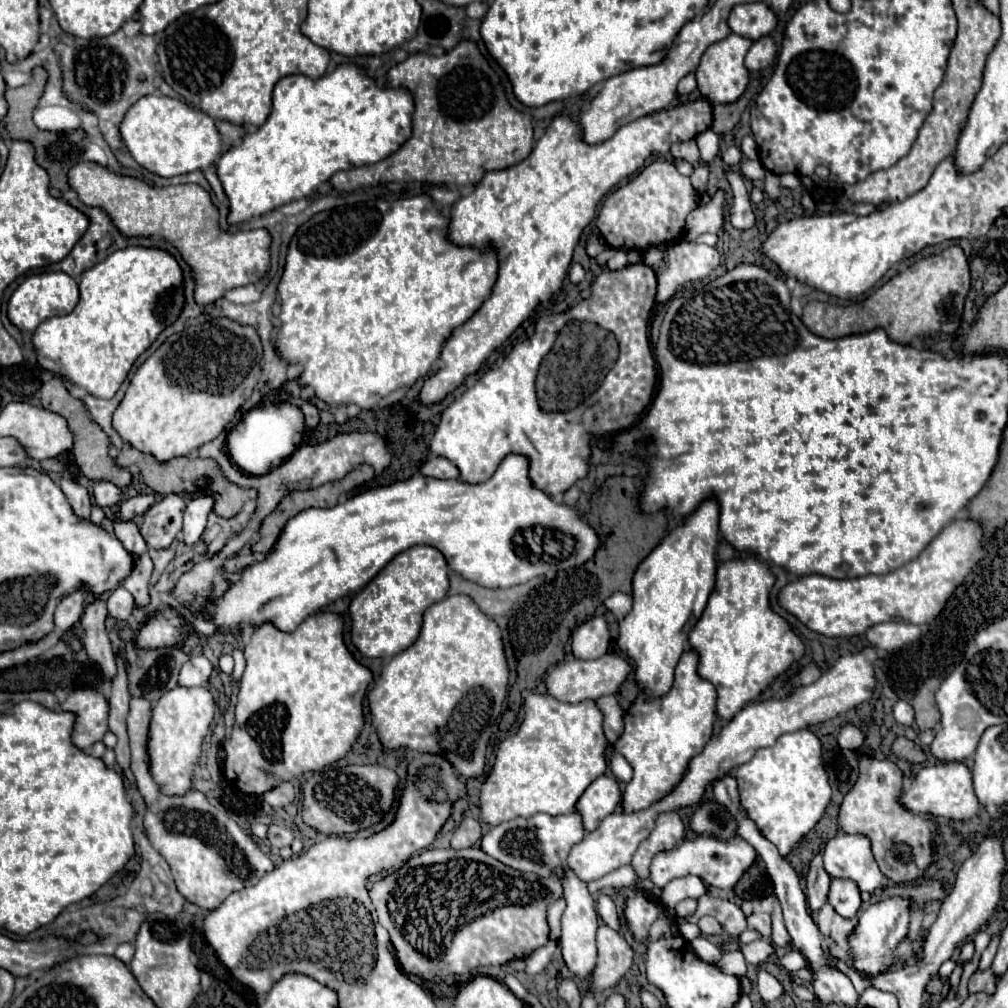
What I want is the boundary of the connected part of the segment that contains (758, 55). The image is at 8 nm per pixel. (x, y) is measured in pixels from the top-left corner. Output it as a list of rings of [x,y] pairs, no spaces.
[[[763,36],[759,40],[755,40],[745,56],[745,66],[749,72],[761,72],[765,70],[767,66],[773,64],[773,58],[775,58],[775,42],[771,36]]]

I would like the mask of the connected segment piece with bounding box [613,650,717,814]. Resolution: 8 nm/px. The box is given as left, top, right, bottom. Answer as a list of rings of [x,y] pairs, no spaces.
[[[693,650],[683,652],[669,694],[649,702],[639,694],[625,714],[625,732],[613,744],[613,750],[623,754],[633,768],[633,778],[621,798],[623,812],[627,814],[645,810],[665,798],[683,780],[691,758],[701,754],[713,734],[717,694],[711,682],[697,676],[697,662],[699,658]]]

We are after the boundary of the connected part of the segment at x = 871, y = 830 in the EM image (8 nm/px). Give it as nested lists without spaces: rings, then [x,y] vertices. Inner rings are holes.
[[[857,754],[857,762],[859,762],[859,778],[841,802],[841,810],[837,818],[839,828],[845,834],[861,834],[871,840],[873,856],[881,872],[889,880],[897,884],[915,880],[933,862],[933,856],[929,854],[929,844],[931,844],[931,830],[935,830],[935,824],[927,816],[909,814],[897,802],[903,788],[903,774],[891,760],[875,760]],[[893,844],[907,844],[911,848],[911,860],[895,858],[891,854]]]

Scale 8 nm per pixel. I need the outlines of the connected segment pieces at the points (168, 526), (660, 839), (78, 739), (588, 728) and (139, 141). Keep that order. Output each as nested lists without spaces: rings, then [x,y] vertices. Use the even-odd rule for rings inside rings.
[[[169,494],[157,504],[153,504],[141,524],[141,536],[149,548],[165,550],[181,532],[181,518],[185,510],[185,500],[179,494]]]
[[[661,812],[655,820],[653,832],[639,844],[631,866],[635,870],[637,882],[629,886],[629,890],[643,892],[651,898],[661,898],[661,888],[657,888],[649,876],[649,866],[655,854],[659,852],[671,852],[677,844],[681,844],[685,832],[685,824],[681,822],[677,812]]]
[[[91,688],[69,692],[67,700],[61,704],[61,710],[75,714],[73,726],[73,746],[87,750],[91,744],[103,740],[107,732],[107,700]]]
[[[529,694],[525,698],[523,708],[525,720],[521,722],[519,732],[499,744],[495,764],[479,786],[479,820],[489,826],[497,826],[519,816],[531,818],[537,812],[545,812],[551,816],[571,814],[577,798],[585,792],[585,788],[595,778],[607,772],[605,752],[609,748],[609,742],[601,728],[603,714],[593,700],[583,700],[579,704],[563,704],[547,694]]]
[[[149,94],[135,102],[127,110],[119,126],[119,134],[135,162],[151,174],[163,178],[203,170],[221,156],[221,136],[215,122],[205,112],[169,96]]]

